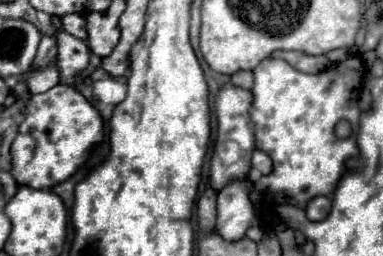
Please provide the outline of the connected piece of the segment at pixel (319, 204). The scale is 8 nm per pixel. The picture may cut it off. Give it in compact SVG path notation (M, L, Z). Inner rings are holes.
M326 196L314 198L314 200L308 202L308 206L306 206L306 216L308 216L308 220L312 220L312 222L324 220L324 218L330 214L330 206L332 206L330 198L326 198Z

